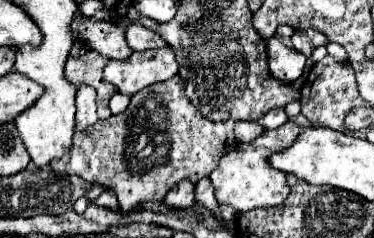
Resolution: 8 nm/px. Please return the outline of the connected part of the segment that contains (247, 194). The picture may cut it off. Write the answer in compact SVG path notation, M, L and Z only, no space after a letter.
M287 120L283 126L275 130L267 130L263 136L259 136L255 142L249 144L237 144L233 150L229 150L221 164L211 172L209 180L215 188L215 198L219 204L229 204L237 212L247 212L261 206L277 206L285 200L289 194L289 186L285 182L285 172L277 172L275 168L269 168L265 160L269 158L269 152L277 152L285 146L289 146L297 138L299 126L293 120Z

